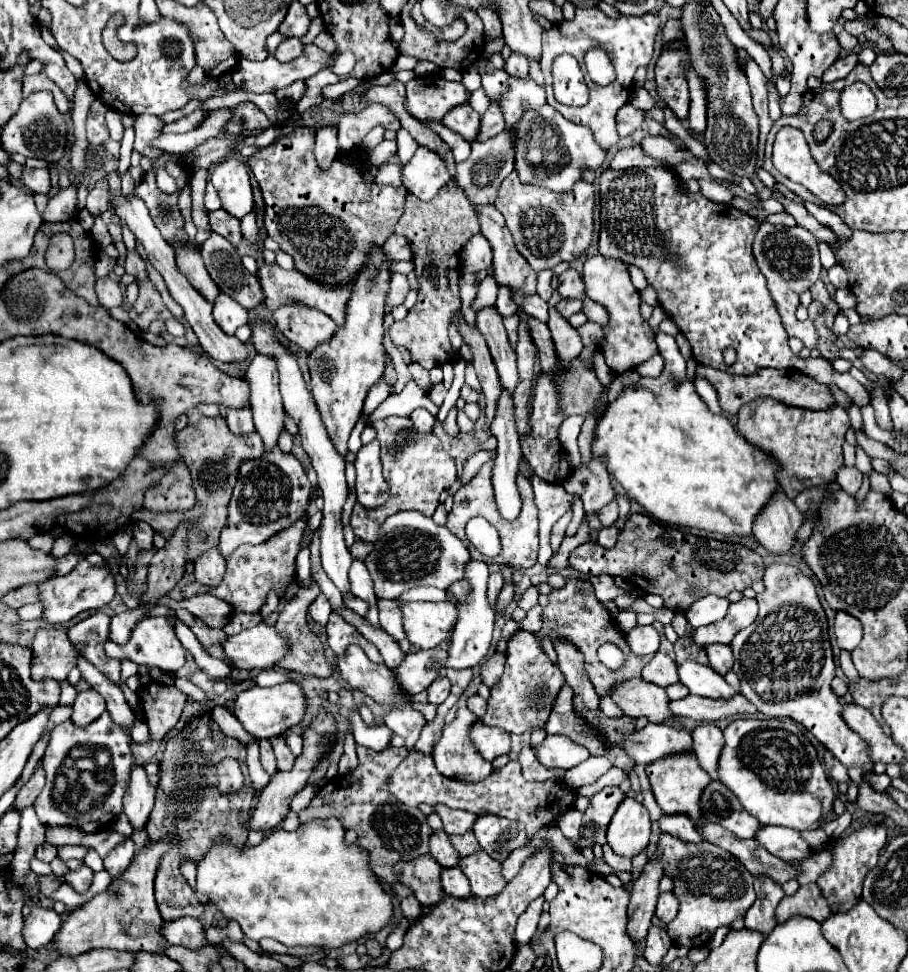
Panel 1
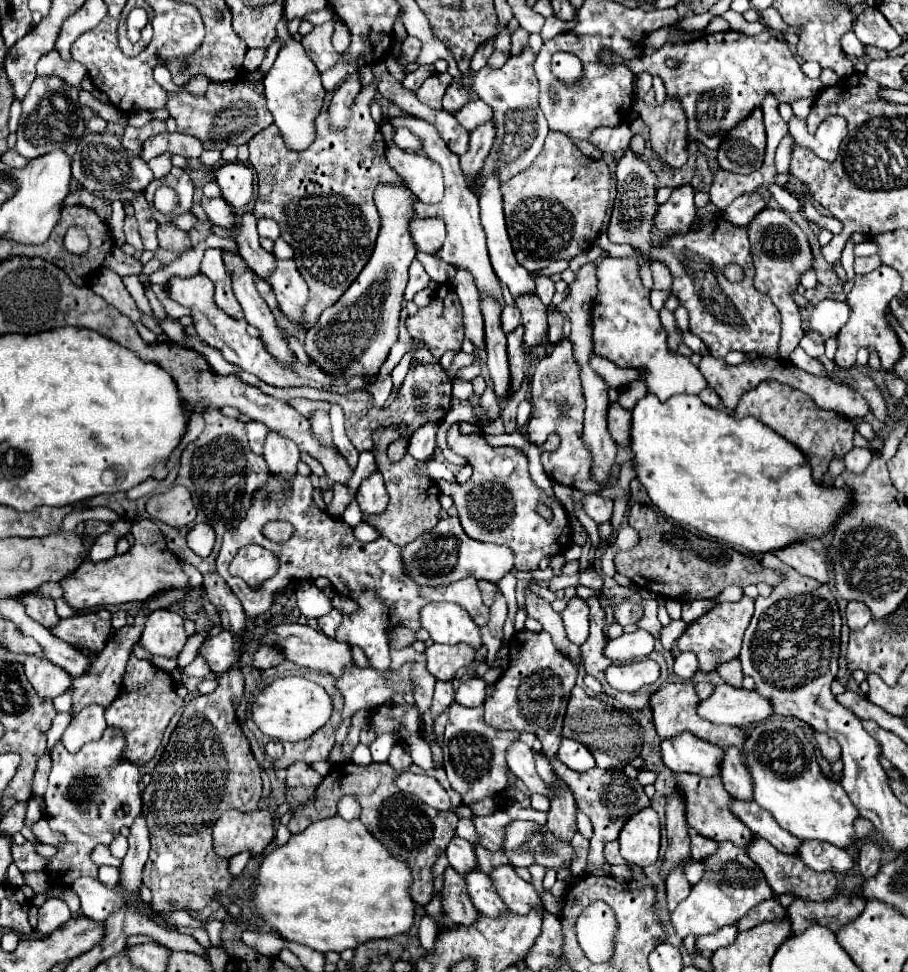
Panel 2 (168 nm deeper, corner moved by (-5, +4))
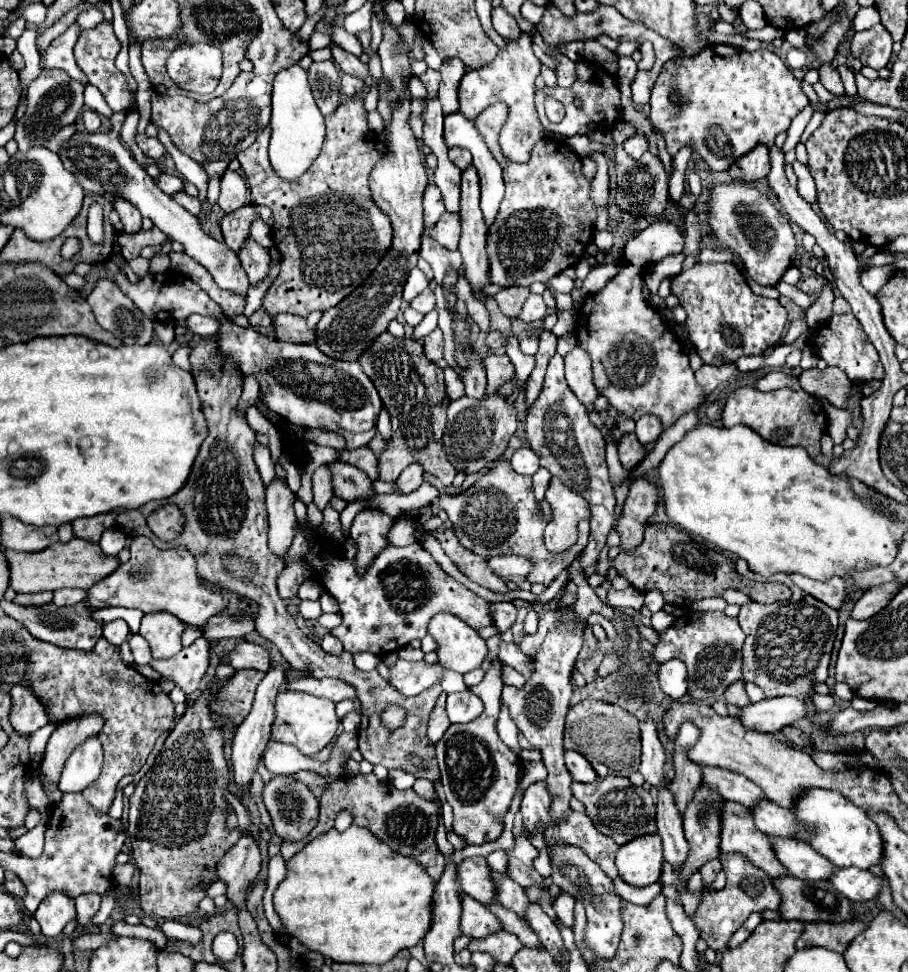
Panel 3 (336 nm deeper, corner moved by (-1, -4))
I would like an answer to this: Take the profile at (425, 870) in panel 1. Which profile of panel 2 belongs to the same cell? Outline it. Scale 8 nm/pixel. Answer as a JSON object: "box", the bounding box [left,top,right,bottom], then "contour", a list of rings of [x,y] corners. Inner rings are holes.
{"box":[442,867,480,925],"contour":[[[452,867],[444,871],[444,889],[442,889],[442,905],[446,915],[458,925],[472,925],[476,917],[480,917],[478,909],[472,905],[468,897],[468,889],[464,889],[464,877],[456,873]]]}

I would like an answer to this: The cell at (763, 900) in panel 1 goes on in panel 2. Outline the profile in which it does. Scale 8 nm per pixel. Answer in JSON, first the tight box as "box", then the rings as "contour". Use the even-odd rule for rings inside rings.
{"box":[738,899,786,931],"contour":[[[770,899],[770,901],[764,901],[760,905],[756,905],[754,909],[750,909],[738,923],[738,931],[748,931],[764,921],[780,921],[782,917],[786,917],[786,909],[780,907],[780,903],[776,899]]]}

